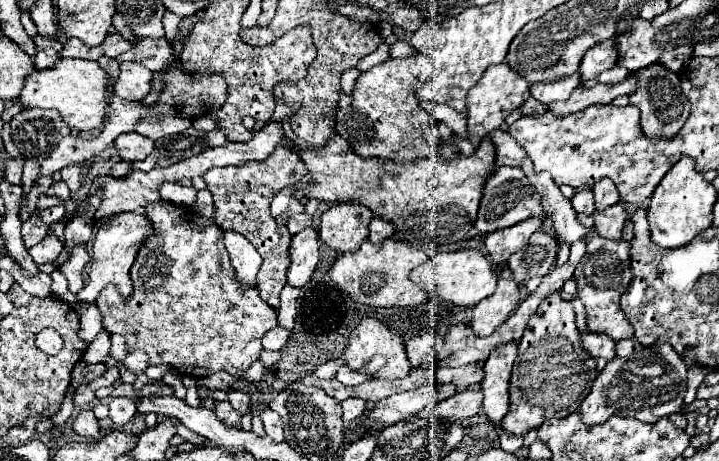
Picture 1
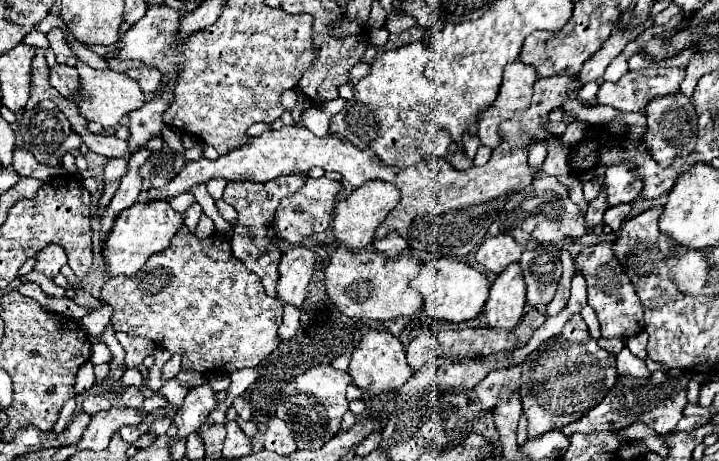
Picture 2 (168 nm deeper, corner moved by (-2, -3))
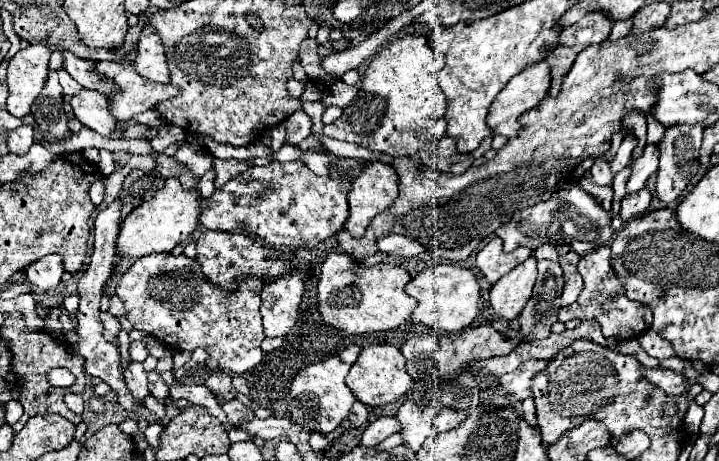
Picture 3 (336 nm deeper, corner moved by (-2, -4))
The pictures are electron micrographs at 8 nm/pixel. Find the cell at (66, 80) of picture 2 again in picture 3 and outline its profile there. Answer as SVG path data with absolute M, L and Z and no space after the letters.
M84 89L82 93L70 97L68 103L84 127L100 133L102 137L110 137L116 131L118 121L112 117L112 113L108 113L108 99L98 91Z

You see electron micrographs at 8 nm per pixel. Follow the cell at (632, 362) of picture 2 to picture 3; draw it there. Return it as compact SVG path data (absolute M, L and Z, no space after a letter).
M642 367L642 373L644 373L644 377L652 385L660 387L668 395L680 395L680 393L690 391L690 387L692 387L692 383L682 373L676 373L676 371L668 371L668 369L646 369L646 367Z

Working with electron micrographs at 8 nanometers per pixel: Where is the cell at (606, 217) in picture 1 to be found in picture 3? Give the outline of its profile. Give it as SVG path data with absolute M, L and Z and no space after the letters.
M644 187L640 189L640 193L630 193L622 199L622 207L620 207L620 215L624 221L630 221L642 213L648 211L650 207L650 199L652 199L652 193Z

